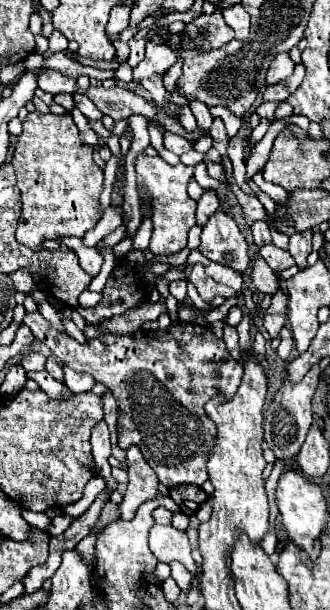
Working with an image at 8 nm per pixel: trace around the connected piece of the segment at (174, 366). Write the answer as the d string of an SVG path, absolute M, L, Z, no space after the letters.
M26 313L24 323L32 329L32 333L38 337L38 341L46 343L54 357L80 373L90 373L96 381L104 383L108 389L112 389L116 403L118 403L118 447L128 449L130 445L136 445L142 449L142 455L146 457L148 465L158 475L160 483L168 489L178 485L202 485L208 479L206 473L206 461L214 449L216 441L216 425L210 421L210 417L204 411L204 405L214 397L230 399L242 377L242 365L226 353L224 341L216 339L212 329L206 325L196 323L172 323L168 329L156 329L156 331L136 331L132 335L102 335L90 341L90 345L82 345L76 339L68 335L60 335L56 329L50 327L50 323L40 313Z

